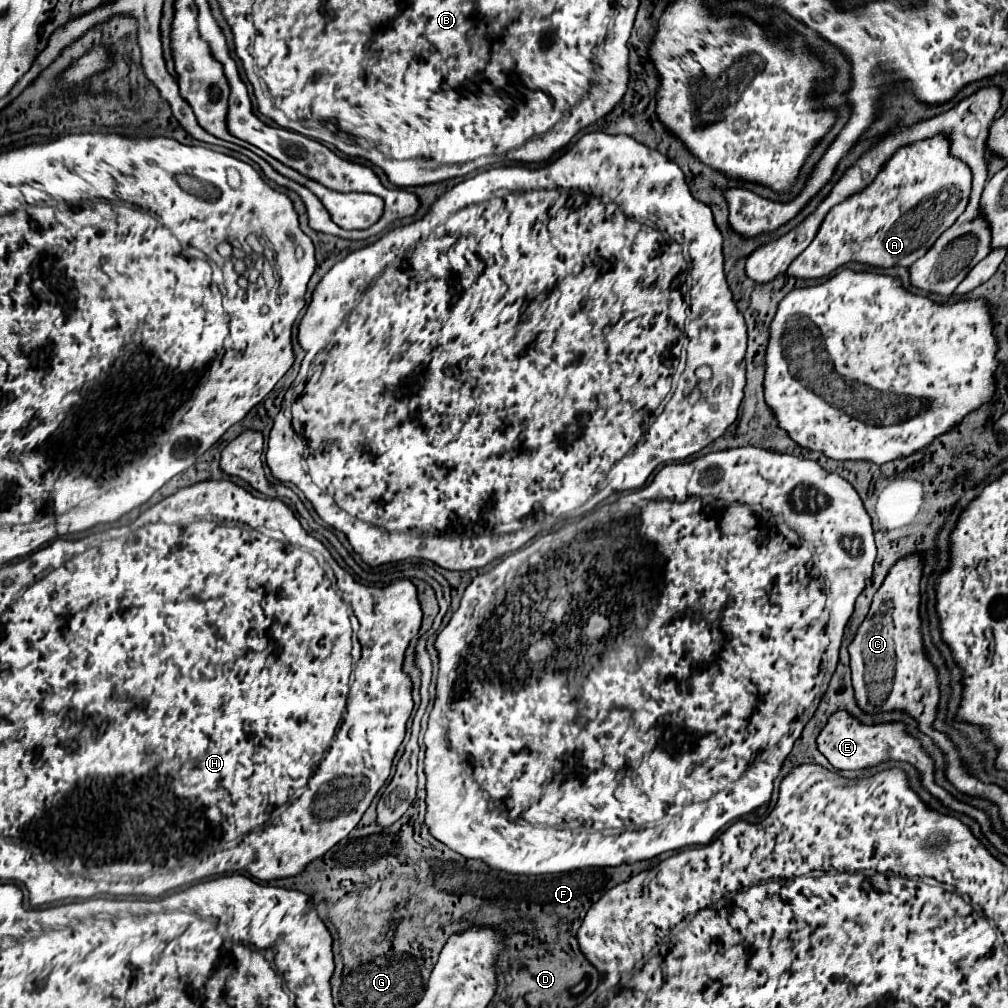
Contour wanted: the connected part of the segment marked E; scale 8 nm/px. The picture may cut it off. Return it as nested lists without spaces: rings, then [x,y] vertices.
[[[841,710],[841,712],[835,712],[827,720],[825,728],[821,730],[821,734],[817,738],[817,744],[819,744],[819,752],[837,770],[859,770],[859,768],[877,766],[885,760],[901,760],[901,762],[909,762],[921,774],[923,786],[929,792],[935,788],[935,784],[933,784],[933,760],[929,758],[929,754],[925,750],[919,748],[919,742],[915,738],[905,734],[903,724],[863,726],[851,714]]]

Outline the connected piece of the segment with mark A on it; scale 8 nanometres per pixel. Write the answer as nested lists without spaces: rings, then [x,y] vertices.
[[[935,134],[915,144],[907,144],[883,164],[883,170],[867,188],[859,190],[859,194],[851,194],[851,198],[845,198],[839,202],[839,206],[833,206],[825,214],[819,226],[819,234],[815,234],[807,250],[803,250],[803,254],[791,262],[789,274],[793,278],[821,278],[851,260],[869,262],[881,268],[911,266],[965,212],[969,194],[971,170],[963,160],[951,154],[951,142],[945,134]]]

